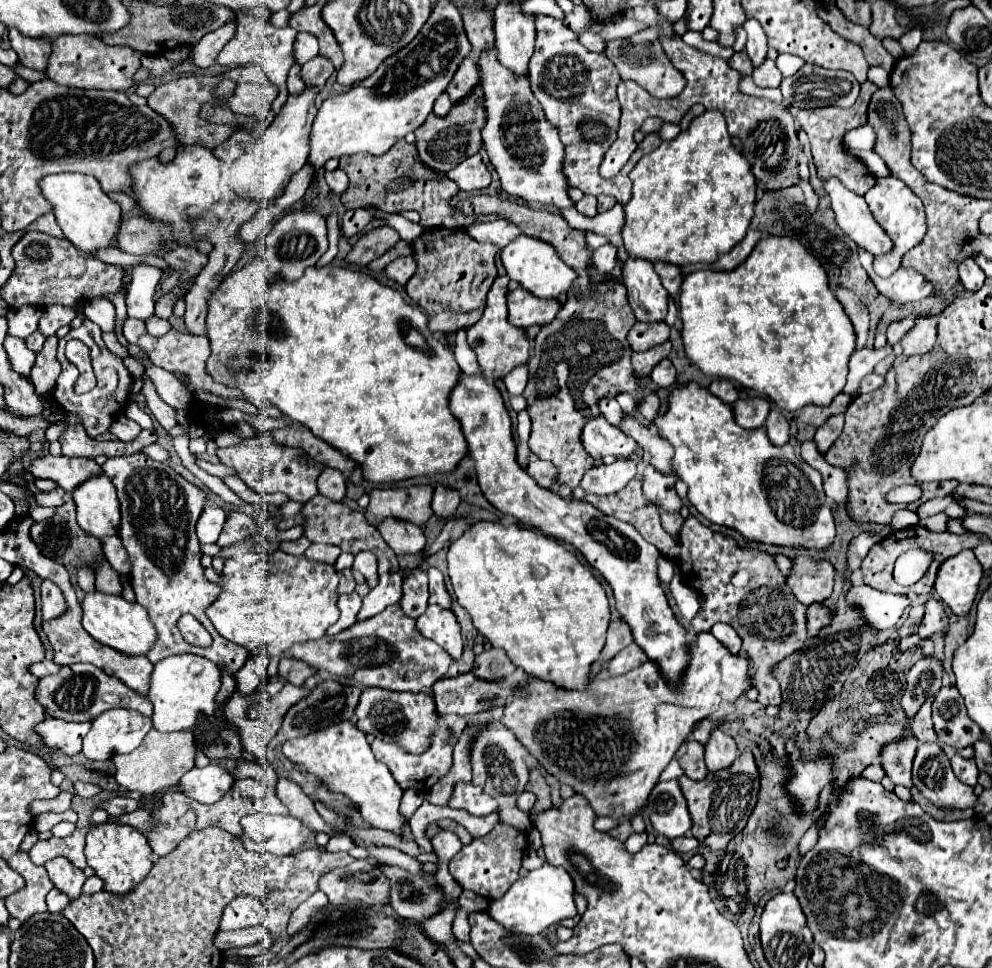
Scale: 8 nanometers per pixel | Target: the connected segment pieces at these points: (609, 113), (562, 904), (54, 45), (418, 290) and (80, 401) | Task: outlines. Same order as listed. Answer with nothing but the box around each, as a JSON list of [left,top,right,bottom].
[[529,15,633,205],[487,863,577,935],[47,35,141,91],[407,227,499,333],[53,319,131,437]]

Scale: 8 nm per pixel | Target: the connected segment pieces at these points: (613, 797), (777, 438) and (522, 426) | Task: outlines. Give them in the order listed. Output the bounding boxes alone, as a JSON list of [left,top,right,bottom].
[[501,631,751,819],[765,411,789,445],[517,410,531,442]]

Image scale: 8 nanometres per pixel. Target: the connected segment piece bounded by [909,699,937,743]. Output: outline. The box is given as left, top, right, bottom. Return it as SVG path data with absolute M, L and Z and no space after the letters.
M925 701L925 705L917 711L917 715L911 719L911 725L909 725L909 731L913 733L913 737L919 741L919 743L931 743L931 741L937 741L937 735L933 731L933 723L931 723L931 701Z

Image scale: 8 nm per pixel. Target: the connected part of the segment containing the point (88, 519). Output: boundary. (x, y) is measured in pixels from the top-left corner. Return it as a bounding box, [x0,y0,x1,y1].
[73,473,119,539]

